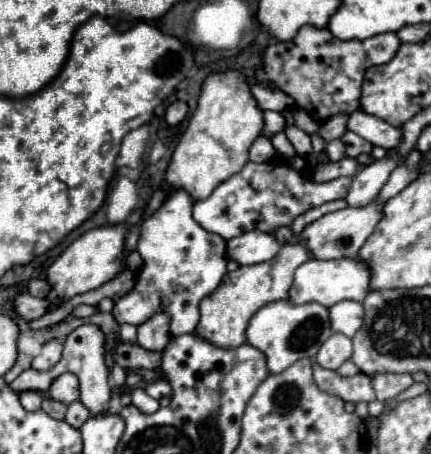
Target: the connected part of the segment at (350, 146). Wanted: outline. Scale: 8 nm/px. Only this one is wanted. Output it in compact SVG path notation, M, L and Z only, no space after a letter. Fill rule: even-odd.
M345 131L343 137L341 137L341 141L345 143L345 155L353 157L353 159L359 153L371 153L371 149L373 149L373 145L369 145L369 141L365 141L363 137L359 137L353 131Z

